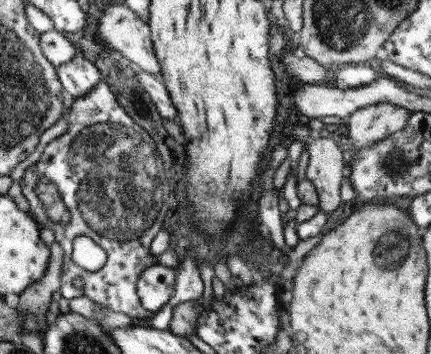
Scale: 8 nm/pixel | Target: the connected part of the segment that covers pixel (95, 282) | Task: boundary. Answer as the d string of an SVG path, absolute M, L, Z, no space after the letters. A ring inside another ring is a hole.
M103 79L97 82L95 88L89 90L87 94L72 99L67 117L65 132L45 145L39 159L25 168L20 179L21 193L29 205L27 212L40 227L53 229L54 241L63 249L62 273L60 273L58 291L65 299L71 300L84 296L109 310L124 313L129 318L152 318L154 313L145 310L137 298L136 284L139 275L146 268L158 264L158 257L152 257L149 253L149 245L162 227L163 217L167 211L167 191L169 191L153 139L137 123L133 122L131 116L127 115ZM39 178L45 178L55 184L61 202L65 204L69 212L69 223L65 223L62 227L54 226L51 219L45 215L45 209L35 193ZM79 235L89 237L105 251L106 263L102 269L93 272L86 271L73 263L71 260L72 241ZM76 277L83 279L83 289L75 289L71 284L73 278Z

